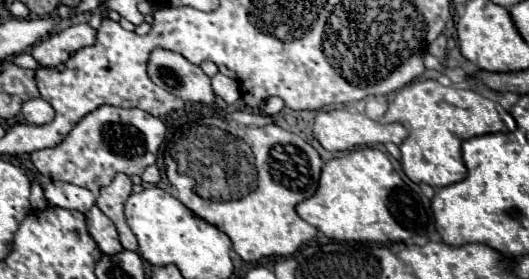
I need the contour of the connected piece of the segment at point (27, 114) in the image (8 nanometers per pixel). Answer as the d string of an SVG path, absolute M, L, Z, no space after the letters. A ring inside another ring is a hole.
M38 97L38 99L28 99L22 105L22 115L32 125L44 125L44 123L50 123L54 119L54 109L48 101Z

